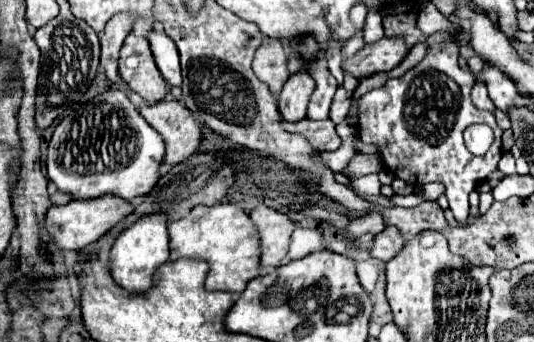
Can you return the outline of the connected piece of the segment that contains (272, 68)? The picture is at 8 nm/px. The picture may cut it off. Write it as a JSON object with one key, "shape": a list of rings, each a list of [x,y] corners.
{"shape":[[[273,38],[263,40],[259,50],[255,52],[253,72],[271,88],[271,94],[279,100],[279,92],[283,90],[283,84],[291,76],[287,70],[287,54],[281,40]]]}

